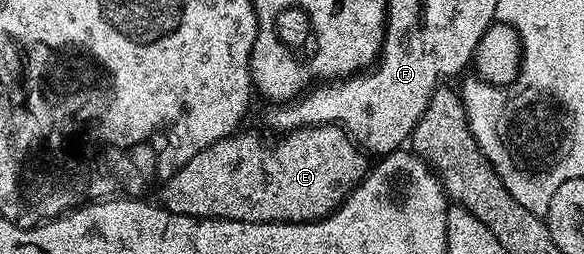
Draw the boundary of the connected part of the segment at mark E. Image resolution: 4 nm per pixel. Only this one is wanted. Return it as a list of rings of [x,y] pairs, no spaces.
[[[332,123],[296,127],[279,134],[282,135],[279,139],[242,134],[235,133],[228,139],[208,145],[208,149],[196,153],[196,157],[172,173],[172,177],[161,180],[161,207],[197,219],[231,219],[245,223],[313,223],[338,210],[338,206],[368,174],[367,152],[351,139],[345,127]]]

